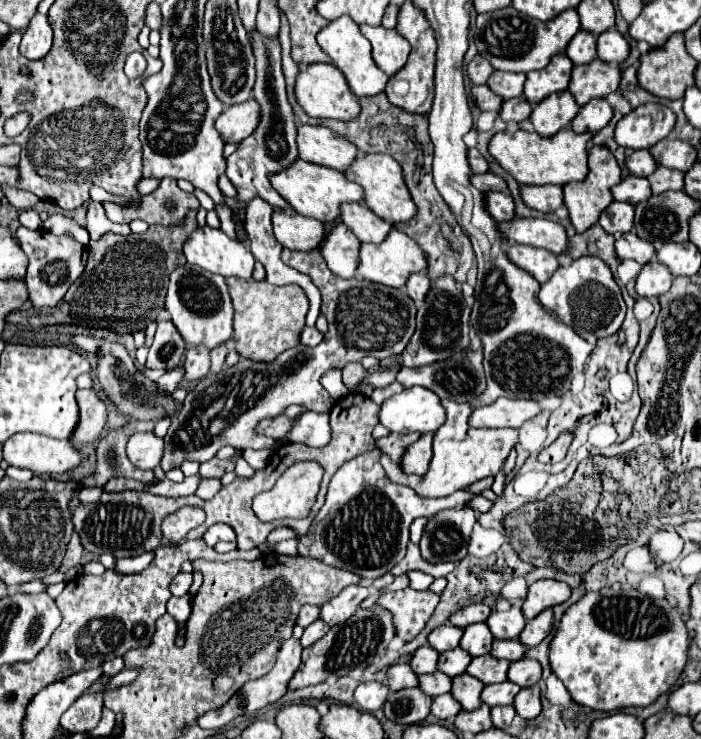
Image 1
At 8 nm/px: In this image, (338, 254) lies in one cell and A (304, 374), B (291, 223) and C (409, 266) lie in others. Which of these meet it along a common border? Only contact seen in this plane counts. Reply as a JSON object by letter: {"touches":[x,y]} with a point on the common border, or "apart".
{"A":{"touches":[331,269]},"B":{"touches":[323,237]},"C":{"touches":[358,259]}}

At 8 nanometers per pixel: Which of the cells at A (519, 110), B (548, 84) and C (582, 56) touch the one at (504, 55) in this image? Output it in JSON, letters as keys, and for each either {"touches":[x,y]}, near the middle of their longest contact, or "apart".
{"A":"apart","B":{"touches":[547,64]},"C":{"touches":[571,39]}}

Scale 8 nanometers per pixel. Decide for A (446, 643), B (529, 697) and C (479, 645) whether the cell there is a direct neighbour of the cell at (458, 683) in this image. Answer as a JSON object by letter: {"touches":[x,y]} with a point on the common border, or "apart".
{"A":"apart","B":"apart","C":"apart"}

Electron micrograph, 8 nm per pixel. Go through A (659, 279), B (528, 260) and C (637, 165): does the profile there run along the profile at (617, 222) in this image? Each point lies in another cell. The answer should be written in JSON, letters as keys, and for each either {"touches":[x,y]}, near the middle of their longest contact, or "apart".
{"A":"apart","B":"apart","C":"apart"}

